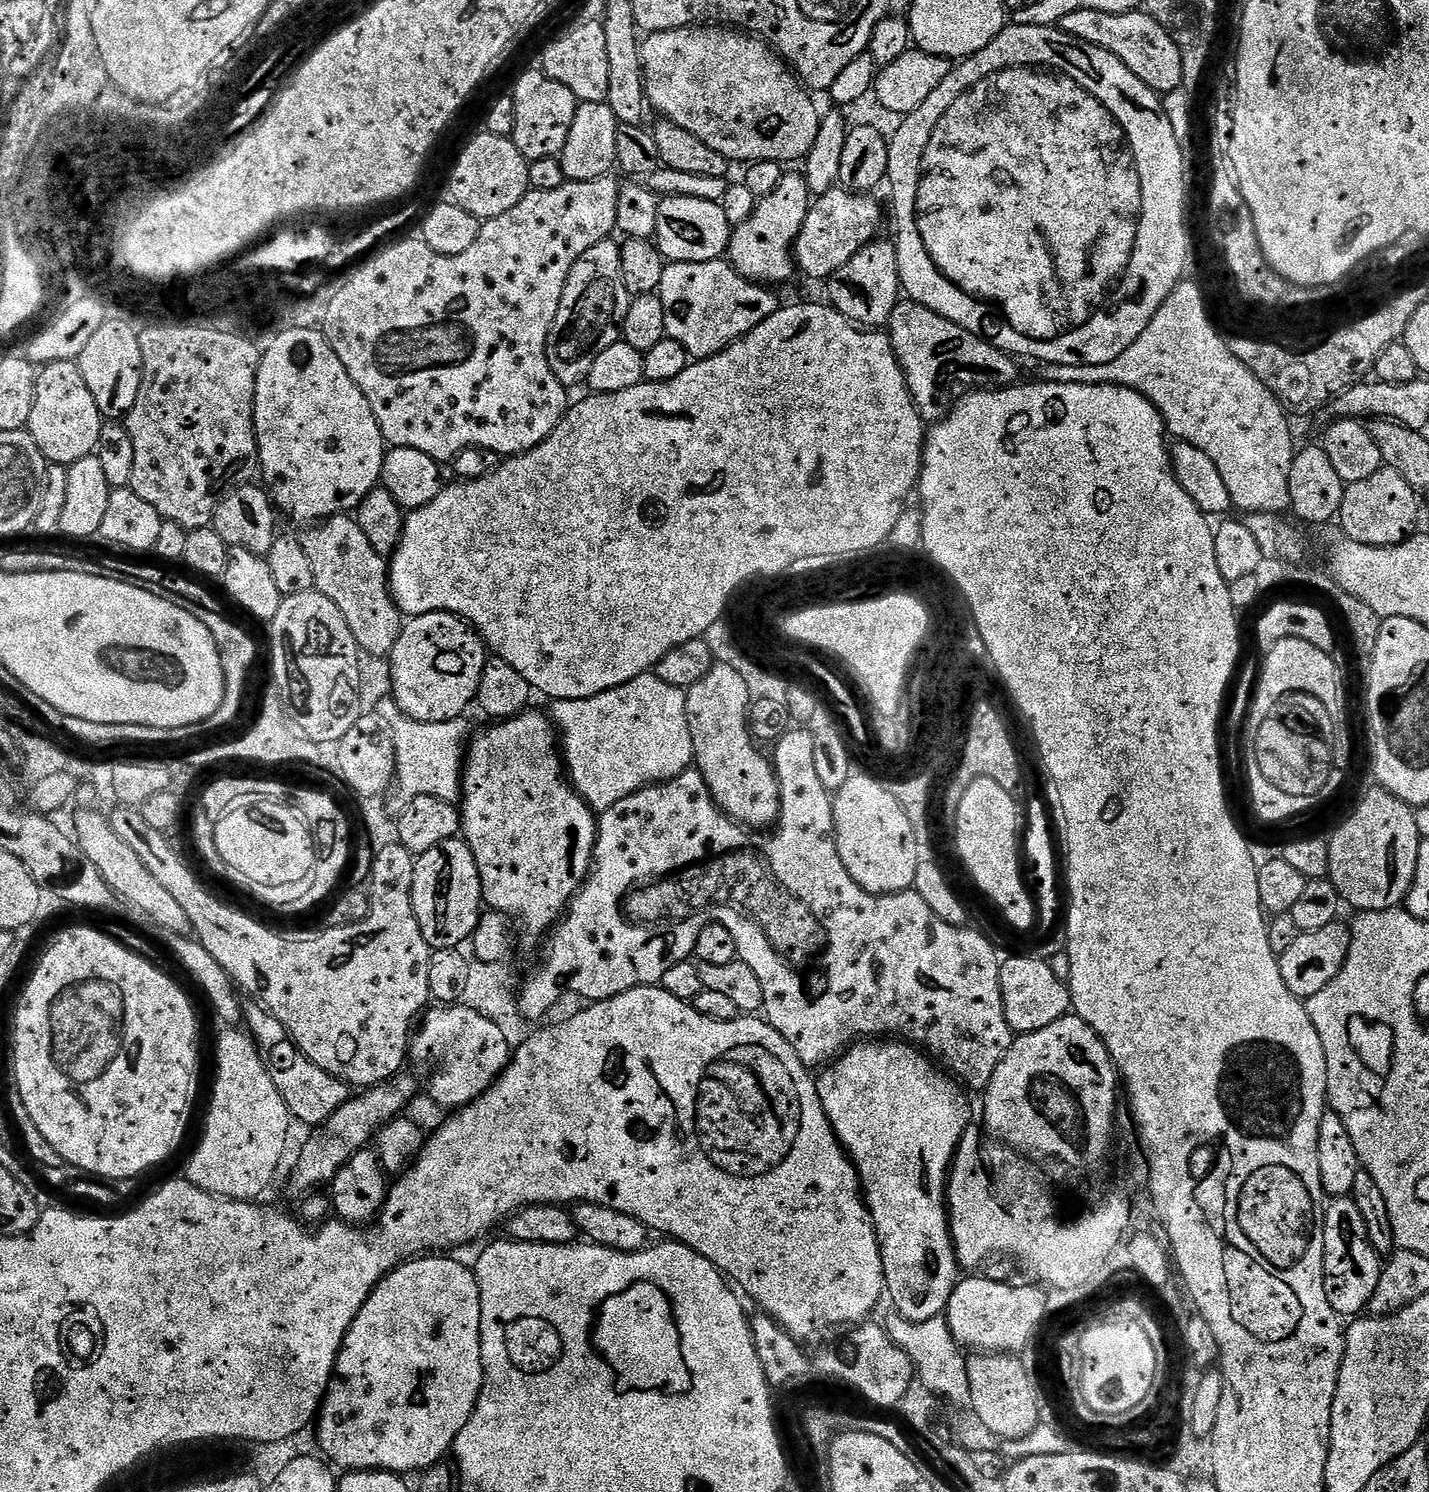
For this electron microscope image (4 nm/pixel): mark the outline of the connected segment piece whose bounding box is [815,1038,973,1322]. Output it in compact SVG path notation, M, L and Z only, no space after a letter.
M884 1038L877 1039L875 1042L853 1043L843 1055L833 1059L821 1072L824 1073L815 1077L818 1098L822 1102L822 1110L826 1110L826 1118L830 1122L838 1142L848 1153L848 1158L856 1167L857 1176L860 1177L860 1190L864 1204L868 1208L876 1237L880 1243L886 1296L887 1299L892 1299L892 1304L896 1307L893 1308L895 1315L906 1318L910 1322L926 1322L935 1316L945 1315L950 1302L950 1294L954 1294L958 1277L962 1272L960 1261L956 1258L956 1248L952 1244L952 1230L948 1227L948 1174L952 1170L952 1159L956 1157L956 1148L964 1137L964 1131L973 1123L972 1108L968 1105L967 1094L969 1095L969 1093L947 1071L937 1067L919 1047L908 1042L889 1042Z

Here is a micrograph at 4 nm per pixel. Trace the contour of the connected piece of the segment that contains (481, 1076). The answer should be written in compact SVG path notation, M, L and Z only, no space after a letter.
M432 1006L423 1013L422 1020L415 1029L410 1048L420 1060L436 1060L428 1080L428 1096L438 1107L464 1108L504 1075L514 1049L506 1044L490 1018L463 1006Z

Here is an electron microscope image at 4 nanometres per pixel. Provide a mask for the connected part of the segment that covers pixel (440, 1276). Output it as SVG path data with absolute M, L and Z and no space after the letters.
M424 1254L419 1258L405 1260L397 1266L393 1272L381 1280L380 1285L366 1298L362 1310L354 1318L348 1333L344 1335L344 1341L340 1347L340 1353L336 1359L336 1370L332 1374L332 1380L328 1384L328 1392L324 1396L324 1402L320 1405L318 1419L315 1421L316 1440L320 1443L323 1459L329 1465L337 1469L344 1468L349 1472L394 1472L397 1474L423 1474L429 1468L437 1467L440 1460L452 1451L452 1443L462 1434L462 1426L470 1422L470 1414L474 1414L476 1403L480 1397L480 1391L484 1385L484 1367L482 1366L482 1338L480 1327L482 1326L482 1306L480 1305L480 1291L476 1281L475 1271L456 1260L451 1260L448 1254Z

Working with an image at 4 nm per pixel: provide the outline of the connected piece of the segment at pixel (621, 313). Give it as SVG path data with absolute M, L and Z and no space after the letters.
M609 238L598 242L598 246L590 246L590 250L574 262L574 270L570 270L554 326L548 335L550 370L554 370L554 378L569 390L575 389L575 384L583 385L598 354L622 339L622 325L630 297L622 282L620 244L614 241Z

